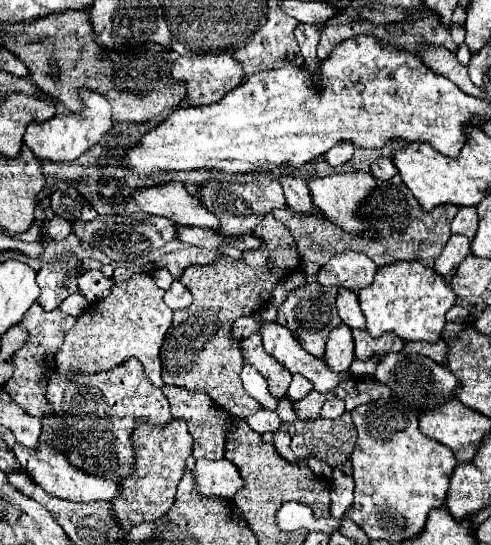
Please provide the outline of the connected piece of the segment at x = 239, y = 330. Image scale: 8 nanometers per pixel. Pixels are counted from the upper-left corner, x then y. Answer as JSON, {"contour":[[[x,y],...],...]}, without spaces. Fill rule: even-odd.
{"contour":[[[245,316],[245,318],[237,320],[233,336],[237,336],[239,340],[243,340],[245,336],[249,336],[249,334],[257,332],[259,328],[261,328],[261,324],[259,324],[259,316]]]}

